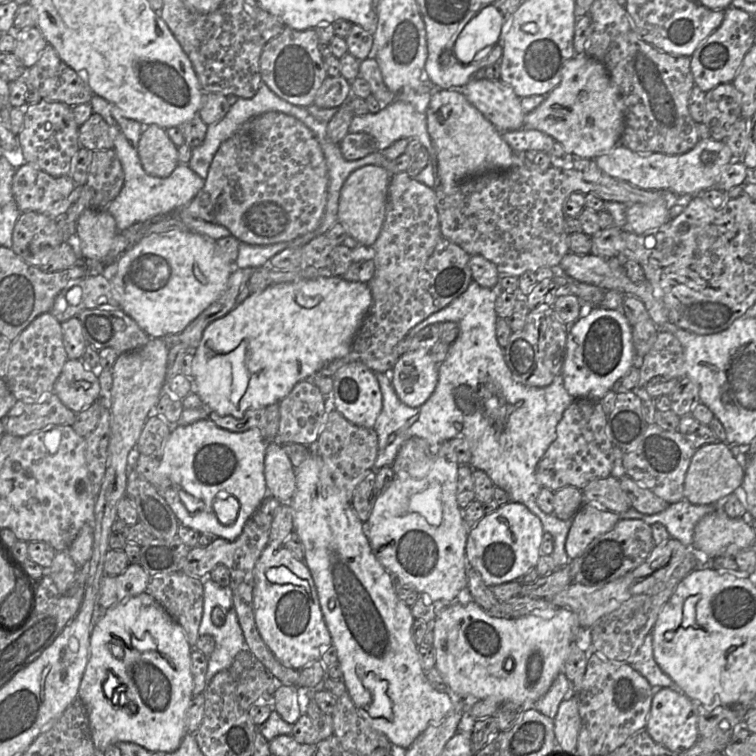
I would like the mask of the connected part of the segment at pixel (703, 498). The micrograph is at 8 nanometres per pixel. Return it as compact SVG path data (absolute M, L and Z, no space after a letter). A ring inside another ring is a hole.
M717 442L696 449L687 469L683 499L695 505L710 505L723 500L733 493L739 493L744 480L744 468L740 460L733 456L730 445Z

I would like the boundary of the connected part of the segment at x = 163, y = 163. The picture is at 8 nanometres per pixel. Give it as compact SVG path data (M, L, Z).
M145 126L138 141L138 156L145 172L166 178L179 164L178 147L170 140L166 129Z

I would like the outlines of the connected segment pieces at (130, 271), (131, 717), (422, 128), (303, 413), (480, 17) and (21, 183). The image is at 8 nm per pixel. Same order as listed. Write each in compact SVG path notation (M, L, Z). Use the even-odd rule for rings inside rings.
M174 230L144 237L125 251L110 283L120 309L150 338L161 338L182 332L215 302L234 267L219 255L216 241L191 230Z
M147 591L122 600L104 612L93 626L89 660L78 690L78 698L86 709L92 740L98 753L119 742L136 743L159 753L170 753L179 748L183 737L189 733L186 729L186 712L194 697L191 666L193 648L183 627ZM109 672L122 684L113 699L109 699L103 690Z
M396 99L377 113L354 115L349 132L371 134L377 140L378 151L401 138L418 139L429 151L430 163L437 174L437 154L428 132L427 116L409 102Z
M300 381L279 402L279 444L297 443L313 447L326 422L325 396L310 381Z
M486 6L464 27L453 46L453 54L463 64L469 64L480 50L496 45L502 25L503 18L497 7Z
M26 162L16 169L12 179L19 211L36 212L52 219L66 213L75 186L70 175L54 177Z

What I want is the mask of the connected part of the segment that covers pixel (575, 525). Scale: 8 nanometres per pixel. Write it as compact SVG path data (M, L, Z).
M583 503L572 518L566 539L566 552L570 560L580 556L598 536L611 530L620 520L617 513L598 505Z

